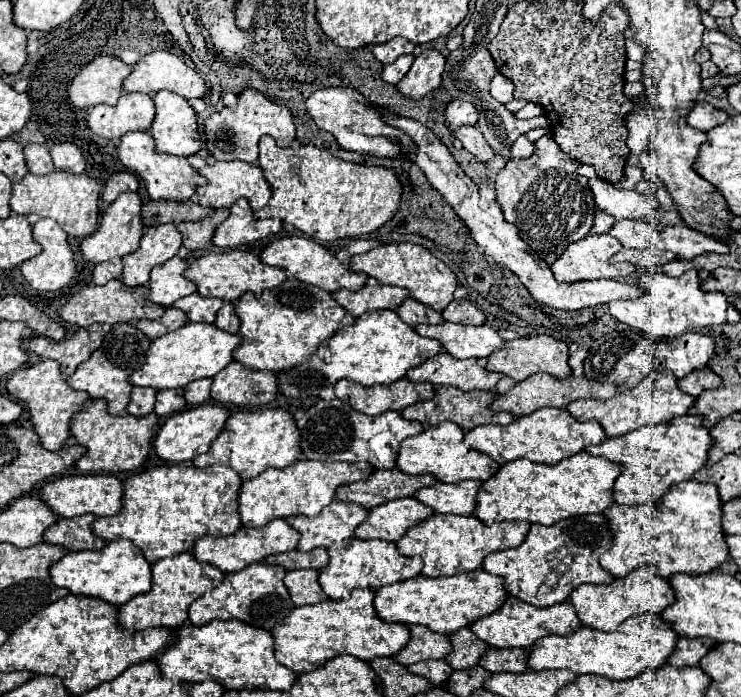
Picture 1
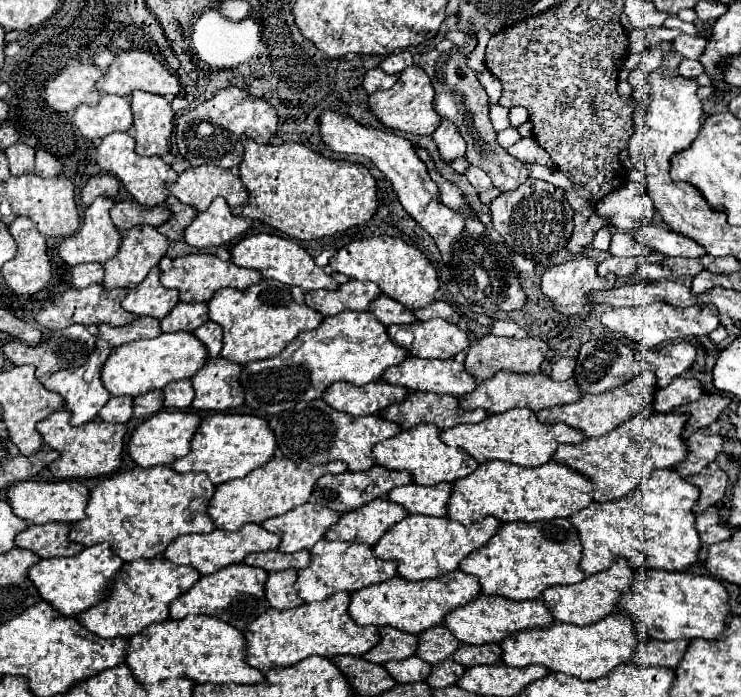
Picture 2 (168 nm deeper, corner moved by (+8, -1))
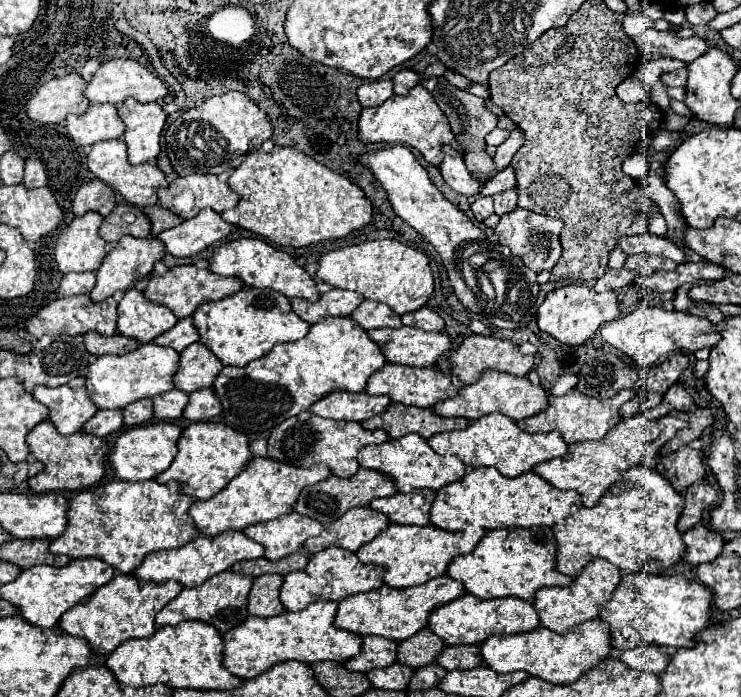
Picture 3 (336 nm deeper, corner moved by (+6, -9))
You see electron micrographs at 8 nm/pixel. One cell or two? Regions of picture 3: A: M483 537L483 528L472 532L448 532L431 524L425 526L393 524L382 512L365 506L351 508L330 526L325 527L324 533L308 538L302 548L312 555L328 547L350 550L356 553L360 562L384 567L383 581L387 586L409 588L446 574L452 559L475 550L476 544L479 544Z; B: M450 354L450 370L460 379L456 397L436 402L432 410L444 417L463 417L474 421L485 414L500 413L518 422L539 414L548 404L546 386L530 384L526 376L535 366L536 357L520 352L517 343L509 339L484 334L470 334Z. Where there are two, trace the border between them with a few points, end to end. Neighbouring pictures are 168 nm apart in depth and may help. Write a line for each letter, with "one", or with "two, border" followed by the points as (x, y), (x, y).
A: two, border (391, 523), (372, 539), (354, 552)
B: two, border (525, 377), (497, 369), (486, 369), (473, 382), (460, 386)

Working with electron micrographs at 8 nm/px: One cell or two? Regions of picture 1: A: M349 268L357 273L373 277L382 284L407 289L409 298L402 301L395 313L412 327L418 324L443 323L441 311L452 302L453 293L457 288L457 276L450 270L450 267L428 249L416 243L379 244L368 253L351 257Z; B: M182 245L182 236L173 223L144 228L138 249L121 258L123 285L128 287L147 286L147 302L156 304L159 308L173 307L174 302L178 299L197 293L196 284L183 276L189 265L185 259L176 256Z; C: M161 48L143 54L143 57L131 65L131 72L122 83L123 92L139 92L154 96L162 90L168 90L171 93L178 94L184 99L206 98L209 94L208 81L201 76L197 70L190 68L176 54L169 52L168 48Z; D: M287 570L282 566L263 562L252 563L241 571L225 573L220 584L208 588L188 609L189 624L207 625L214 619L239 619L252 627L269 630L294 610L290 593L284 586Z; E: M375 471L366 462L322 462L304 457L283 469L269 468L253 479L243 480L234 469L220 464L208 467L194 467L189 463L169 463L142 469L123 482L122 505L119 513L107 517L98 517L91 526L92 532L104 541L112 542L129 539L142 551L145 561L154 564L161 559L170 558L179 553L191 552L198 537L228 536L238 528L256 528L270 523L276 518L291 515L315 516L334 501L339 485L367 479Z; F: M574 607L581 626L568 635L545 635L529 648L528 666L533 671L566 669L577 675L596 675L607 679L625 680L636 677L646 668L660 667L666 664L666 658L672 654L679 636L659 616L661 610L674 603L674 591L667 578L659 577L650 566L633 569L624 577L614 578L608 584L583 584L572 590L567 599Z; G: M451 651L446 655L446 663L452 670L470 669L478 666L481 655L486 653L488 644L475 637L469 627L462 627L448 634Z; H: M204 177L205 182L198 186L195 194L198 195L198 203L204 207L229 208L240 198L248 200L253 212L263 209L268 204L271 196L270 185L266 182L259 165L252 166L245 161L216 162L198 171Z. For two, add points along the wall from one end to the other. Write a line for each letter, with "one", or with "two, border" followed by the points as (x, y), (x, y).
A: two, border (409, 298), (418, 300), (440, 312)
B: two, border (175, 256), (171, 256), (151, 269), (146, 281), (147, 285)
C: one
D: one
E: two, border (243, 480), (237, 491), (237, 512), (241, 525)
F: two, border (658, 614), (649, 611), (635, 614), (609, 631), (586, 624), (581, 625)
G: one
H: one

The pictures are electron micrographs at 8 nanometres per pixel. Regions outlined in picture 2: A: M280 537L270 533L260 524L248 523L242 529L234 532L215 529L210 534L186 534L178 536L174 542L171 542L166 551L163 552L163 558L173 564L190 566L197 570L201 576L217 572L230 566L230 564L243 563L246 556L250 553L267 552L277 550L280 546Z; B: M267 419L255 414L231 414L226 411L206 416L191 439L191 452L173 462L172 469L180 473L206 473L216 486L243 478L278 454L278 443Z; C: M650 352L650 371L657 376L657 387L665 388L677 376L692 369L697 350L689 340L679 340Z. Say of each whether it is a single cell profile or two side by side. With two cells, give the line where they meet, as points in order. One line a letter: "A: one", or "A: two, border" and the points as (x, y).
A: one
B: one
C: one

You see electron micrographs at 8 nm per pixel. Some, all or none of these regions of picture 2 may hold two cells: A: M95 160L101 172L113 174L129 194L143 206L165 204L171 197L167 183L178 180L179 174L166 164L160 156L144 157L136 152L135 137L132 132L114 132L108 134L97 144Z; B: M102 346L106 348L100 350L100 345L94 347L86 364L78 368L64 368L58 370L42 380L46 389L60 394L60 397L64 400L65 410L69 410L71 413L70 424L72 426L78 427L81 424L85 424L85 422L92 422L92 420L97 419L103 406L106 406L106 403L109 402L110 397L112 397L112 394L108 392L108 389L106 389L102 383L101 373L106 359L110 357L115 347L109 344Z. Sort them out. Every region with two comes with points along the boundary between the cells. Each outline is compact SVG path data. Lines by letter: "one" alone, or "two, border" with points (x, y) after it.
A: one
B: one

